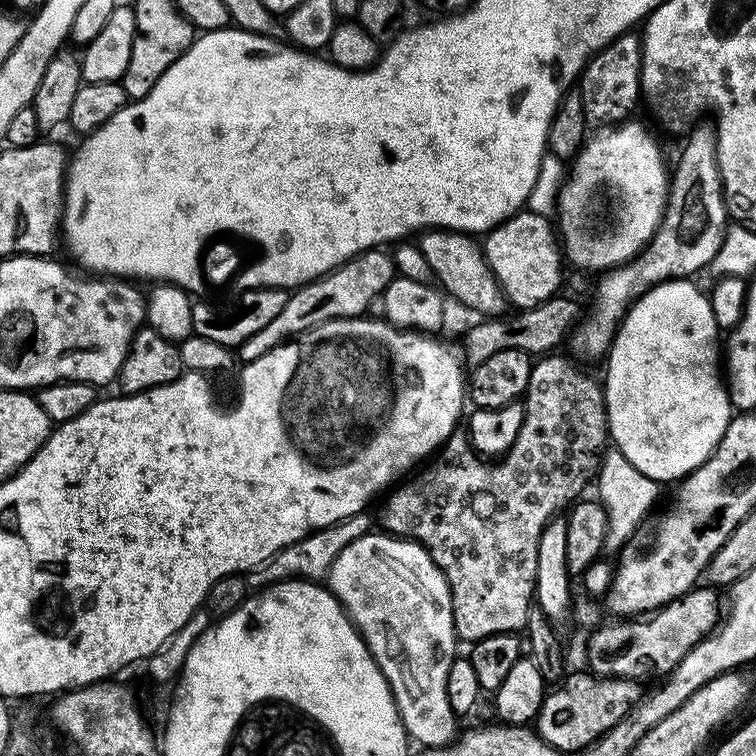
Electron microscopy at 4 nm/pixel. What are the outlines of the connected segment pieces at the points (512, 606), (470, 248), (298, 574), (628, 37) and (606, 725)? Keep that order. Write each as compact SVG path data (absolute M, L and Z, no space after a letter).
M558 354L541 355L539 359L533 363L530 382L528 383L528 391L525 392L522 397L522 403L524 405L522 430L518 430L518 436L514 438L510 450L504 453L502 458L497 459L495 462L489 462L481 453L477 452L476 449L472 447L469 437L465 435L463 431L457 430L444 441L439 451L423 465L423 468L425 467L424 472L418 473L417 476L409 475L407 479L397 483L395 487L383 497L383 500L385 500L384 505L380 508L380 520L378 516L379 527L383 529L385 533L415 540L416 543L422 545L427 559L432 559L433 562L431 561L431 563L443 573L446 582L450 586L454 626L456 627L456 635L461 641L468 640L467 642L475 642L486 638L490 634L502 634L503 632L519 633L521 630L526 629L527 615L530 606L534 603L536 594L538 542L542 538L542 530L548 525L548 521L559 513L556 511L564 507L567 509L569 505L581 495L579 492L587 486L588 479L591 481L593 477L597 475L601 466L601 453L603 453L610 444L608 408L604 405L604 389L601 381L599 379L595 380L592 376L587 376L587 374L579 368L581 365L577 363L575 359L569 358L567 355L565 355L566 357L556 355Z
M428 230L420 238L420 252L424 255L429 270L440 279L439 287L449 297L452 295L458 303L465 304L476 312L482 312L480 314L485 317L493 317L505 311L506 297L500 285L496 283L492 269L488 267L481 245L477 241L475 244L471 235L451 230Z
M367 511L354 514L345 520L339 520L336 524L330 524L325 528L317 528L309 536L303 536L298 542L288 544L280 552L276 552L266 562L262 562L251 572L247 573L246 579L249 589L268 590L272 585L279 584L281 580L303 578L313 582L325 579L338 554L342 554L342 546L348 546L354 542L354 538L360 538L367 532L373 531L374 520L368 517Z
M625 34L618 36L596 52L584 66L578 77L578 91L582 98L584 115L589 121L600 120L601 125L608 126L613 122L623 121L632 112L636 103L641 103L640 54L642 40L639 35Z
M584 672L565 675L555 685L557 688L545 695L534 719L534 727L540 737L561 754L579 753L594 743L612 729L642 695L642 689L636 685L639 683L635 679L605 678Z

